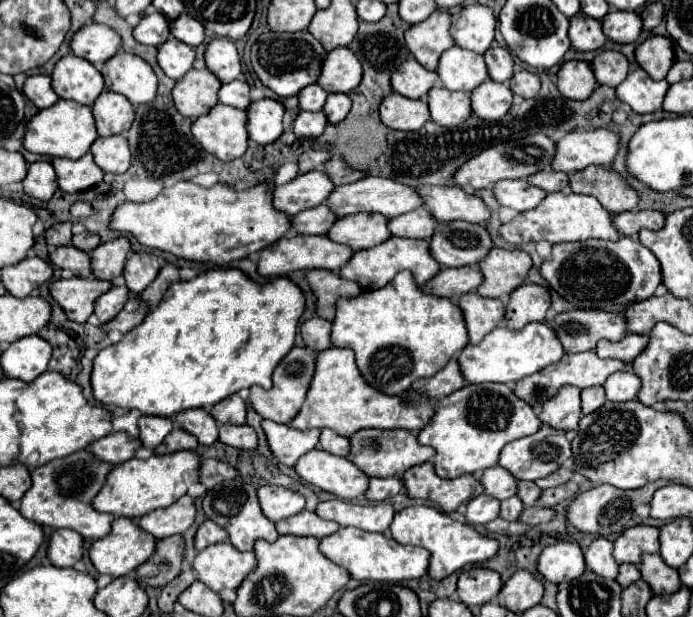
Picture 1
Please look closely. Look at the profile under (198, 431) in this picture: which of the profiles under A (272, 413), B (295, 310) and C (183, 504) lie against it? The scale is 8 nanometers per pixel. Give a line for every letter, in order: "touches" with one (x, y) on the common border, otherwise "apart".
A: apart
B: touches (194, 407)
C: apart

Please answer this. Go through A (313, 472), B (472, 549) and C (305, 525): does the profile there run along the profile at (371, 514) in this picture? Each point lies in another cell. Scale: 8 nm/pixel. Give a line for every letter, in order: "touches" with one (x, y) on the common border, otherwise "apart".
A: touches (346, 499)
B: touches (391, 522)
C: touches (327, 519)

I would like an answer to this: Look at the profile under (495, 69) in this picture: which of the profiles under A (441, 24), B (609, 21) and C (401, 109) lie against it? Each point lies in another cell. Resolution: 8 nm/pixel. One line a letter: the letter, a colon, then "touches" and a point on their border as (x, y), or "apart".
A: apart
B: apart
C: apart

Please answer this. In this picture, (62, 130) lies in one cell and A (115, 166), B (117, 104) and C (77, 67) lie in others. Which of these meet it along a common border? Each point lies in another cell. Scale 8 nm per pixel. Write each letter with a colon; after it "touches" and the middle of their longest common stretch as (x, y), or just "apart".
A: touches (93, 143)
B: touches (94, 121)
C: touches (75, 102)

